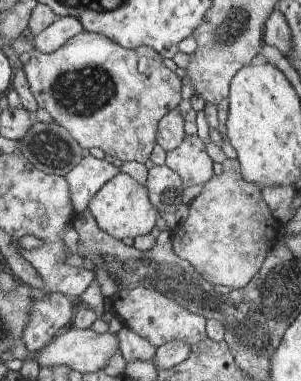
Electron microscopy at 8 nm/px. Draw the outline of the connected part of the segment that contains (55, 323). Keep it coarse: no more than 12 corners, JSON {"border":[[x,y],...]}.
{"border":[[62,293],[34,300],[24,332],[27,348],[42,352],[72,325]]}

